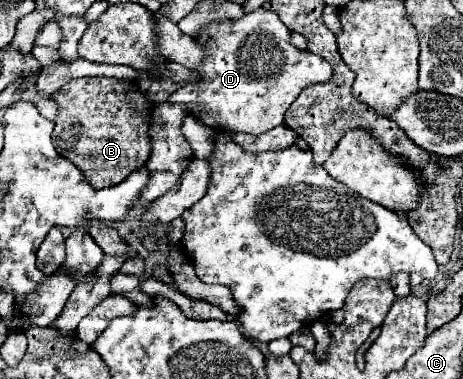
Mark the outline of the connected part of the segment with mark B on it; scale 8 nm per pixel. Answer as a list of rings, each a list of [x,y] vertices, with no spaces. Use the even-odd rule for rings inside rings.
[[[104,76],[76,78],[54,94],[54,102],[60,112],[52,134],[52,144],[60,156],[68,158],[82,170],[92,188],[100,190],[116,186],[148,160],[152,102],[140,92],[136,82],[118,82],[118,78]]]

